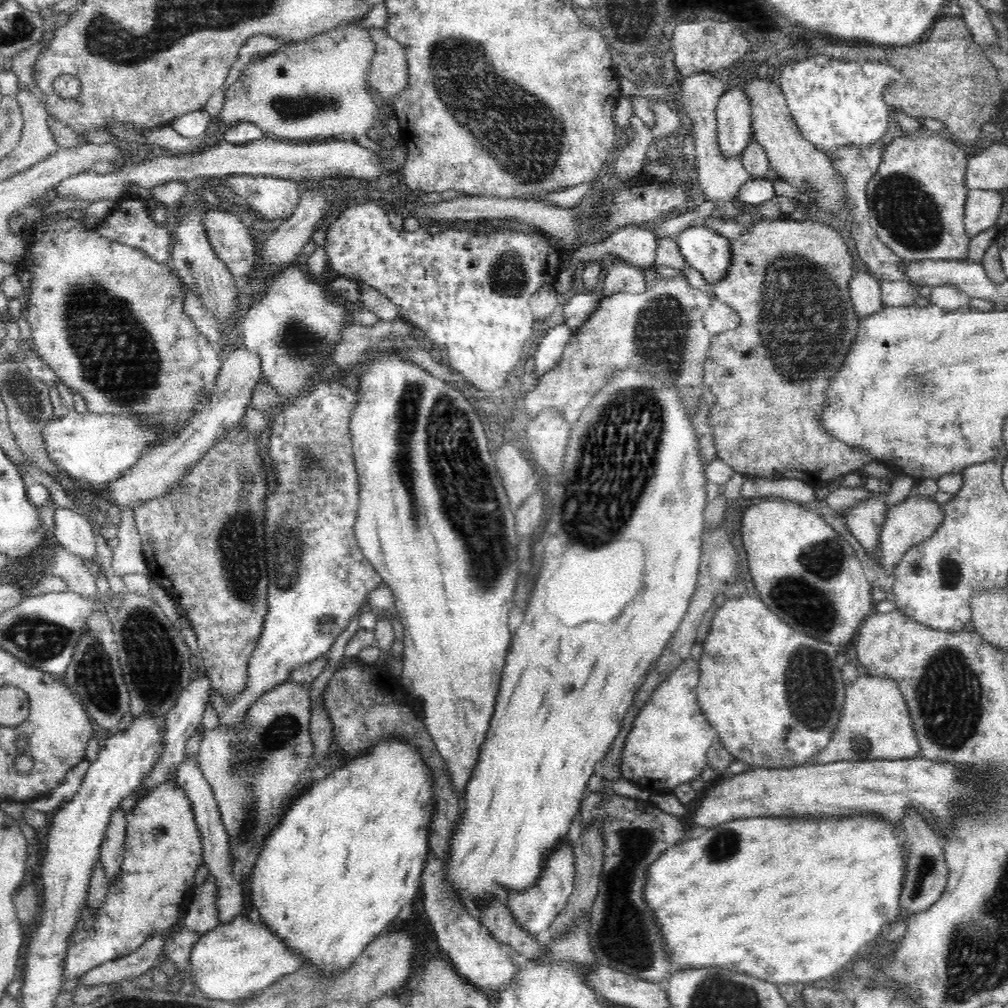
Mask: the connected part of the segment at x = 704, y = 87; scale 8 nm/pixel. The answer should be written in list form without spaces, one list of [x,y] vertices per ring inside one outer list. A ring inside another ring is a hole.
[[[701,72],[688,78],[681,78],[676,85],[675,93],[683,104],[684,112],[691,118],[691,129],[695,140],[697,153],[698,181],[700,191],[714,204],[714,214],[719,215],[717,209],[725,202],[732,202],[739,198],[741,187],[751,179],[743,166],[740,157],[726,156],[722,149],[718,149],[716,107],[719,98],[725,93],[726,80],[712,73]]]

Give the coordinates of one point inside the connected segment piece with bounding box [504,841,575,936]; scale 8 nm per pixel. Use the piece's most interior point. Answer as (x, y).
(535, 910)

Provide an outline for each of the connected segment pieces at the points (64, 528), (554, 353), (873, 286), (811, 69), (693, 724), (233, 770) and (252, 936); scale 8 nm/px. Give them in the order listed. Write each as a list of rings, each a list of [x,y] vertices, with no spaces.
[[[56,506],[53,510],[54,531],[57,542],[77,556],[92,560],[96,554],[94,534],[88,520],[68,508]]]
[[[565,322],[545,328],[542,341],[539,342],[538,350],[530,362],[530,369],[538,377],[550,372],[563,357],[564,349],[572,335],[571,328]]]
[[[865,271],[852,274],[849,294],[853,309],[860,317],[882,310],[881,284]]]
[[[816,53],[808,60],[784,66],[778,80],[802,136],[829,155],[845,144],[867,147],[884,138],[891,113],[882,99],[884,89],[894,81],[904,84],[906,77],[889,64],[857,59],[844,62]]]
[[[689,657],[654,689],[643,710],[640,710],[632,722],[632,730],[628,732],[624,742],[623,754],[620,757],[620,773],[623,779],[648,786],[650,790],[658,791],[665,788],[672,791],[678,785],[691,782],[707,768],[708,750],[712,746],[716,732],[698,703],[699,671],[699,662]]]
[[[284,682],[262,694],[236,728],[216,726],[205,732],[197,760],[217,800],[228,835],[234,876],[238,875],[235,862],[264,850],[287,796],[297,790],[308,774],[312,756],[310,720],[310,686]]]
[[[244,915],[235,916],[229,923],[199,935],[192,946],[188,979],[196,987],[198,996],[212,1000],[236,1001],[268,988],[287,974],[295,973],[302,959],[290,951],[262,921],[250,923]]]

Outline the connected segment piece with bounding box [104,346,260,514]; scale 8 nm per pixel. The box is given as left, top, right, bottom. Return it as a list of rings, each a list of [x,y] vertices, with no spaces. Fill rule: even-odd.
[[[244,346],[231,352],[227,356],[227,360],[221,364],[211,401],[198,410],[198,416],[191,418],[188,428],[182,434],[157,449],[148,450],[120,478],[107,483],[104,491],[105,505],[117,507],[120,514],[124,511],[135,512],[137,506],[174,490],[174,486],[180,484],[183,478],[190,474],[192,467],[202,460],[202,457],[216,443],[236,430],[238,422],[242,420],[242,416],[246,412],[246,404],[253,397],[258,376],[260,376],[260,357],[258,355],[248,353],[244,350]]]

